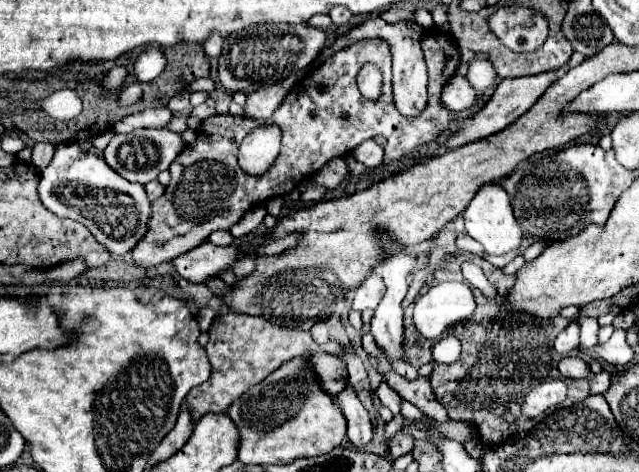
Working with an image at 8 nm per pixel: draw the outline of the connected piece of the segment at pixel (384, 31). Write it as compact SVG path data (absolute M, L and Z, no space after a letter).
M380 17L368 19L366 23L350 29L344 37L338 37L330 47L326 47L322 51L322 55L310 65L310 71L314 71L318 65L322 65L322 61L328 59L328 55L338 53L338 49L348 47L350 43L358 41L358 39L380 38L390 43L392 55L396 55L396 69L392 69L394 73L394 103L398 107L398 111L402 111L402 115L410 115L416 117L424 107L426 107L426 85L428 85L428 73L426 73L426 61L424 61L424 53L422 53L422 37L426 35L426 29L420 27L418 23L412 21L400 21L400 23L388 23Z

